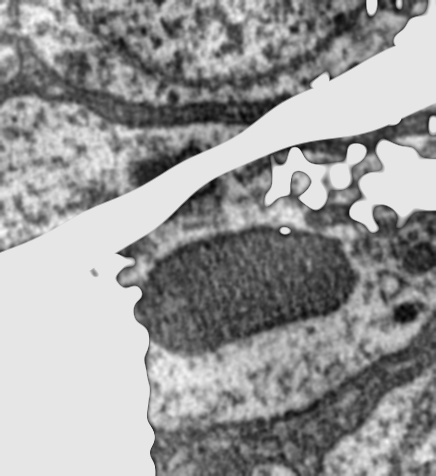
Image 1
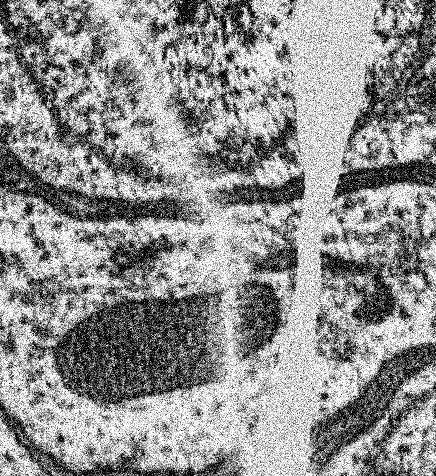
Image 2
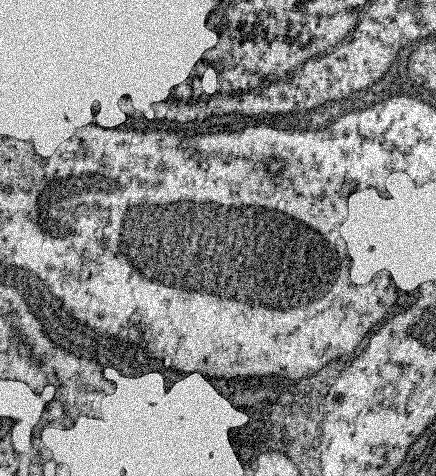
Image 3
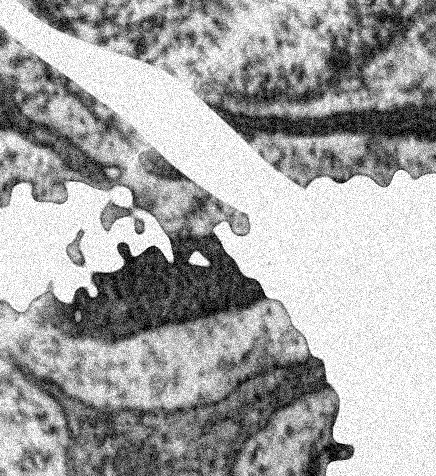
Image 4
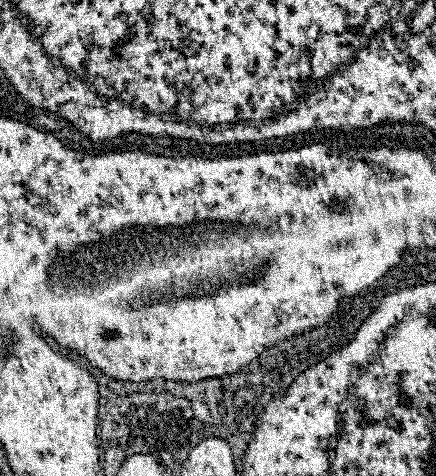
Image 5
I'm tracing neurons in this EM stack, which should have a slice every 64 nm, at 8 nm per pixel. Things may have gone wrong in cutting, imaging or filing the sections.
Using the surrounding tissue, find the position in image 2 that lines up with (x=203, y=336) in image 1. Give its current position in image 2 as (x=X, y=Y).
(x=123, y=388)

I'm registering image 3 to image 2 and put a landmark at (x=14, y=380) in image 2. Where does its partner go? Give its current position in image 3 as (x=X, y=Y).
(x=374, y=290)

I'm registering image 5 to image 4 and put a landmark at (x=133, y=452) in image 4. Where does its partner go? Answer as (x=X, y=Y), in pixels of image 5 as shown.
(x=161, y=425)

